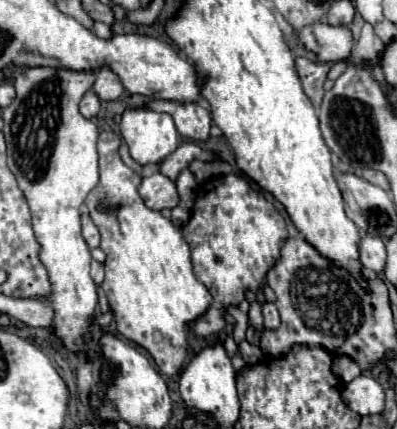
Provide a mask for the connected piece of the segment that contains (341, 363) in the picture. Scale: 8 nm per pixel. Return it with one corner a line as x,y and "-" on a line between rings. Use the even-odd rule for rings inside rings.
335,357
333,359
333,373
343,381
343,383
351,383
355,377
361,375
359,365
355,365
355,361
351,361
349,357

